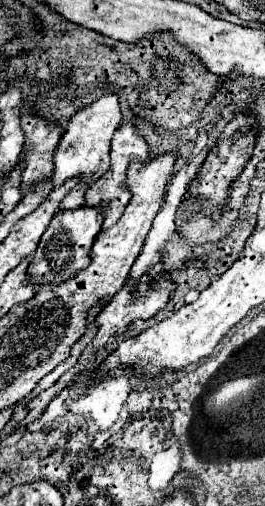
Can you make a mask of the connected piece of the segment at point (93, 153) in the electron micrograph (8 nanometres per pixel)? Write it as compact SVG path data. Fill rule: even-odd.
M106 94L102 98L98 98L96 102L92 102L88 108L80 110L76 116L72 116L72 120L68 122L56 152L54 152L54 176L52 176L52 184L54 188L58 188L60 184L64 184L68 178L78 178L78 184L68 192L68 196L60 202L58 212L64 210L74 210L84 206L84 194L88 190L88 186L100 178L110 164L110 142L114 132L120 126L120 106L118 106L118 98L114 94Z

